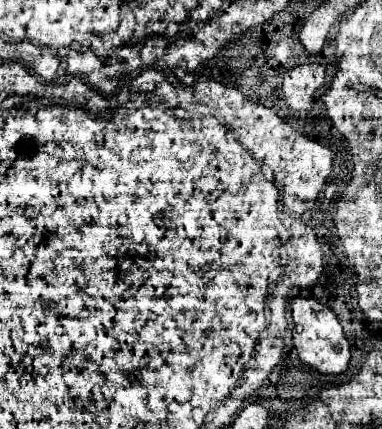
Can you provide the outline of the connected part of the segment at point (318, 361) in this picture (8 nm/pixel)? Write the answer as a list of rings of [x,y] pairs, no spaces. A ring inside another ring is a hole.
[[[295,298],[291,302],[291,310],[293,310],[293,322],[303,326],[301,334],[293,334],[293,342],[299,352],[299,358],[323,374],[345,372],[349,358],[351,358],[351,350],[349,350],[349,342],[343,334],[343,328],[339,324],[337,316],[333,314],[333,310],[329,310],[327,306],[319,304],[313,298]]]

